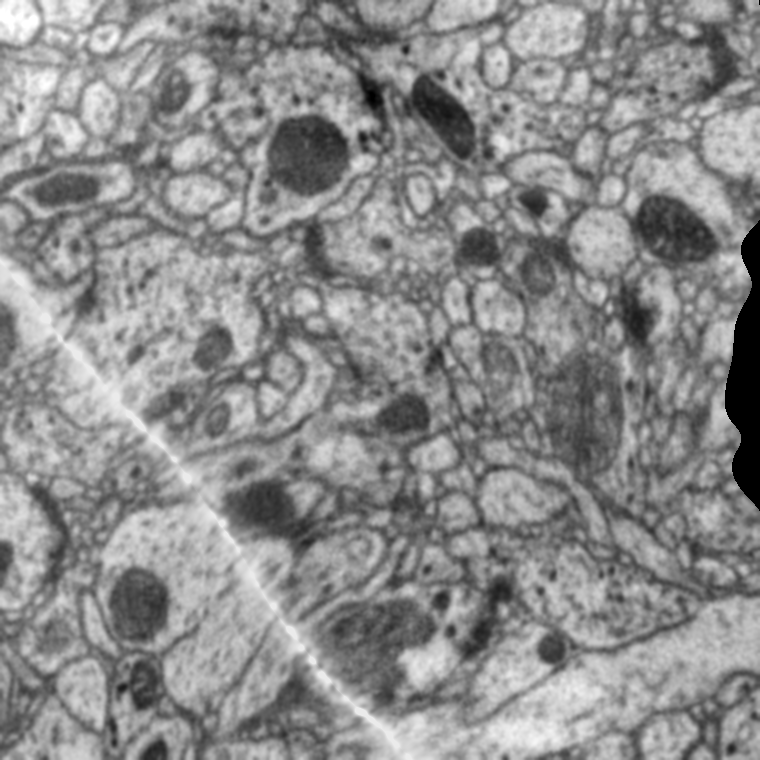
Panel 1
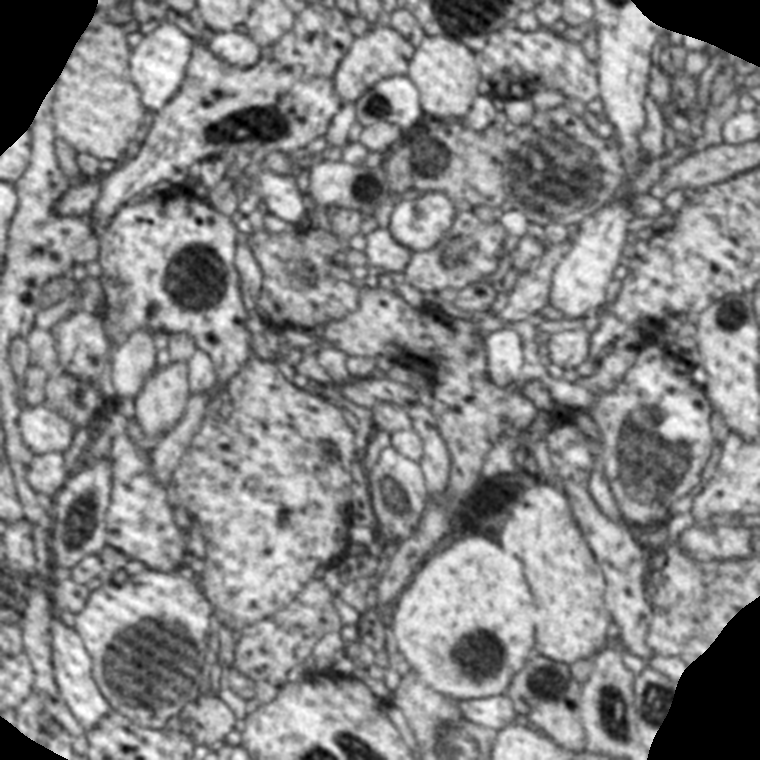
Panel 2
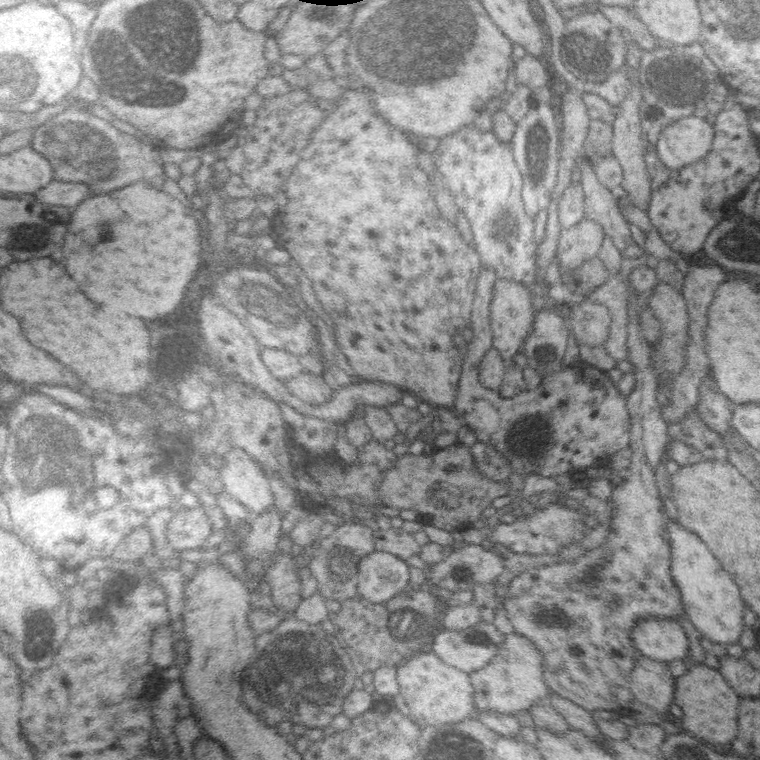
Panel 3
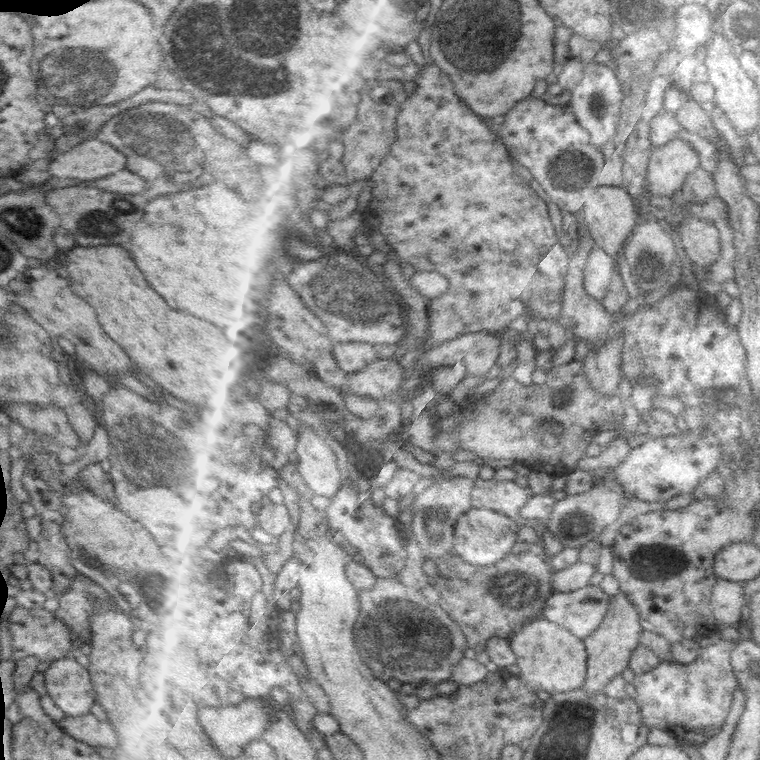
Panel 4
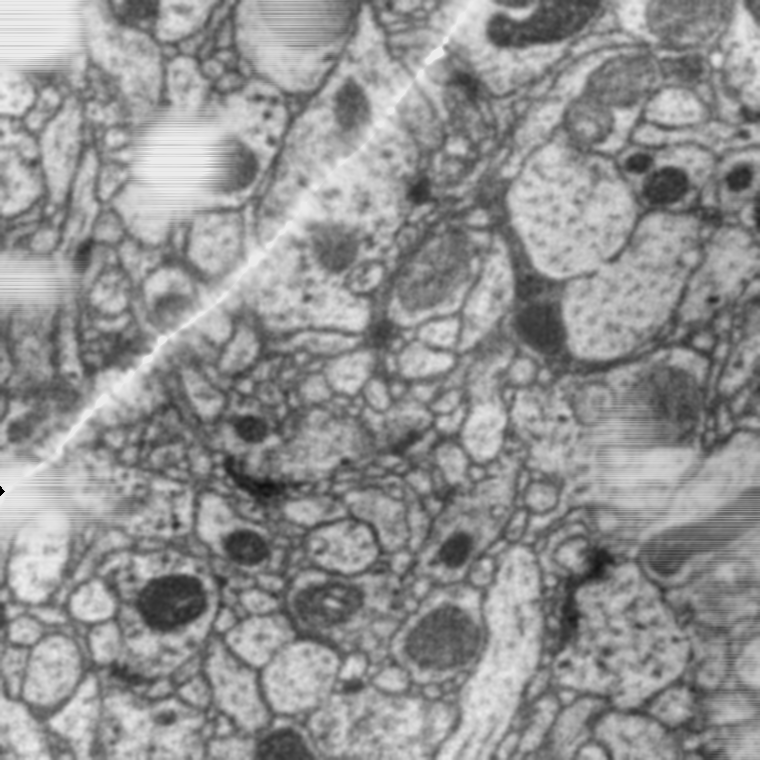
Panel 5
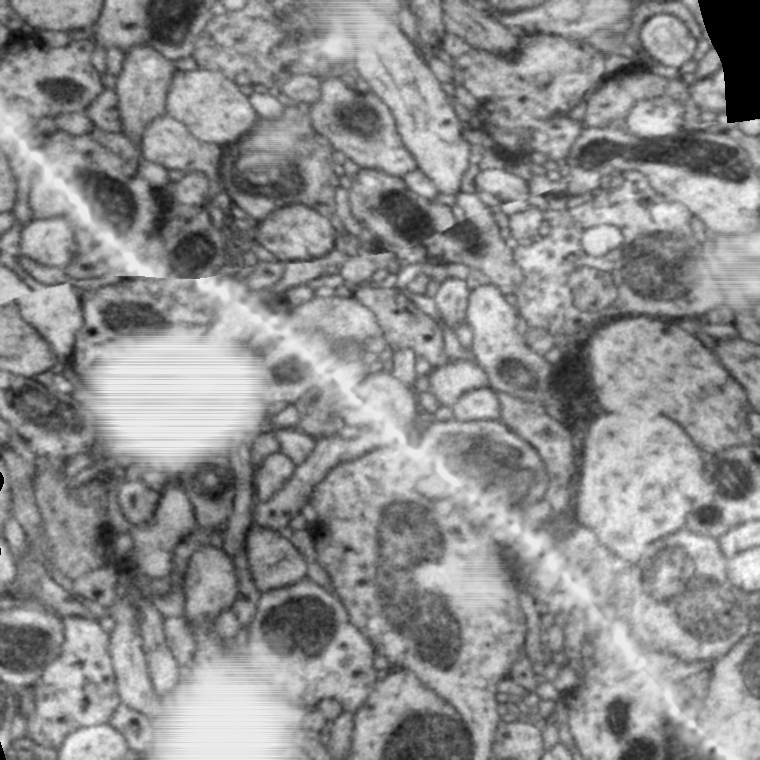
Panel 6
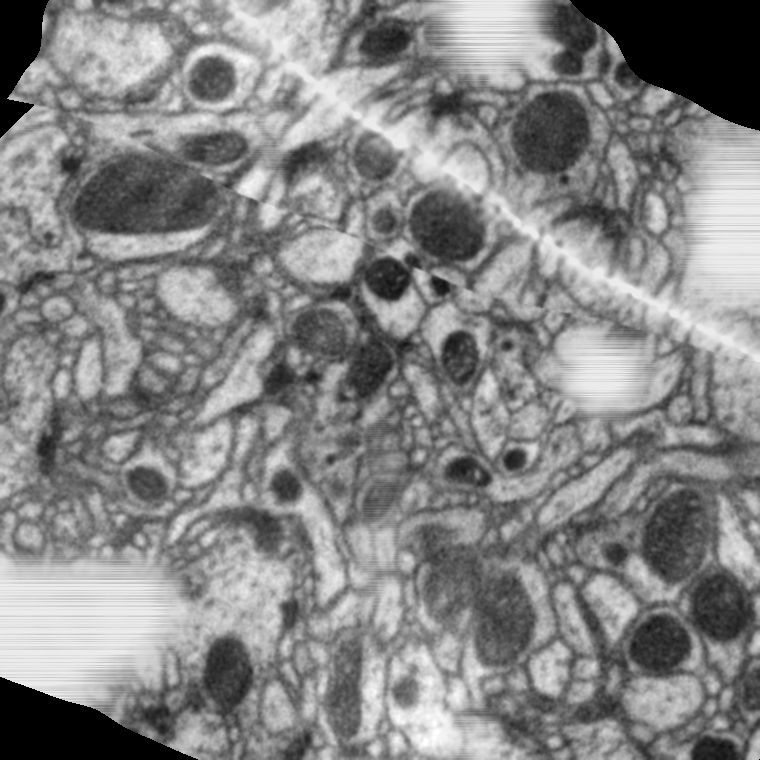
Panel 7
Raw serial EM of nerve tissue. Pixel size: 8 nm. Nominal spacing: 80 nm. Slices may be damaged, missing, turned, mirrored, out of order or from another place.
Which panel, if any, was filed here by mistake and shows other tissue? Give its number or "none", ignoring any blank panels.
7

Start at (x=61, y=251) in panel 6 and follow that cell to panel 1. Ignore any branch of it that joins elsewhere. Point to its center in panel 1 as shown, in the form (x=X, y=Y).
(x=496, y=68)

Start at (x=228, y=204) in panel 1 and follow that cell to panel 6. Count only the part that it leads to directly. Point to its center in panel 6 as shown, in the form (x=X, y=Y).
(x=276, y=469)

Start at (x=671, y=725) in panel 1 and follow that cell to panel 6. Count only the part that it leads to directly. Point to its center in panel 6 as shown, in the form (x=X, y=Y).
(x=667, y=40)

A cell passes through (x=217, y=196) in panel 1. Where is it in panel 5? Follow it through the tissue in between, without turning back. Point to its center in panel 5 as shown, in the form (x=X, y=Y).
(x=212, y=238)

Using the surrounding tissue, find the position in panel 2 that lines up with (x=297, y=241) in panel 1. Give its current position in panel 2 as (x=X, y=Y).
(x=264, y=332)

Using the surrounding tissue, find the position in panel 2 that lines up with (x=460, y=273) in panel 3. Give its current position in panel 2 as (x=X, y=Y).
(x=199, y=467)

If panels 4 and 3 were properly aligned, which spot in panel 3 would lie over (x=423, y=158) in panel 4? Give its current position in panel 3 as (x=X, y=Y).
(x=334, y=178)

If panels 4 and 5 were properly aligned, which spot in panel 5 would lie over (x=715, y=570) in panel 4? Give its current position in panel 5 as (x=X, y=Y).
(x=114, y=610)

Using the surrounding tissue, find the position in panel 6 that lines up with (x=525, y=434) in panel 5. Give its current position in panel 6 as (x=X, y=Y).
(x=525, y=288)

